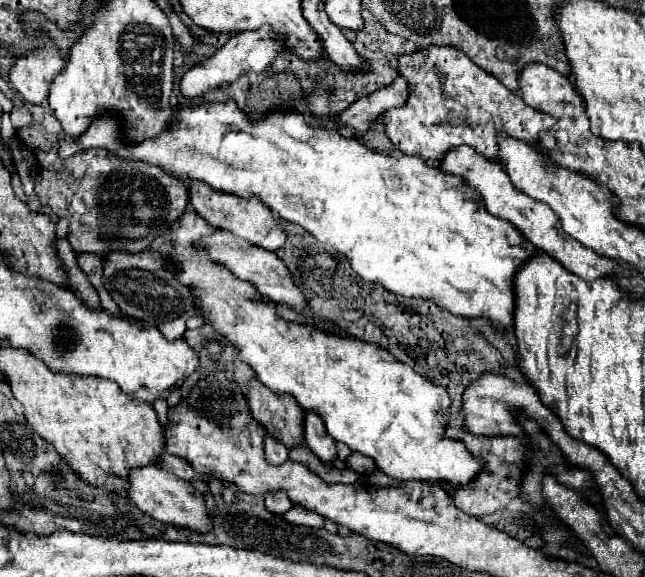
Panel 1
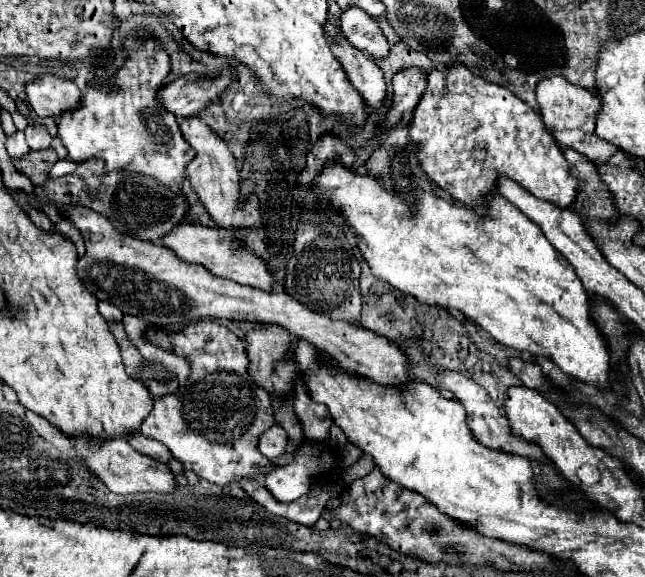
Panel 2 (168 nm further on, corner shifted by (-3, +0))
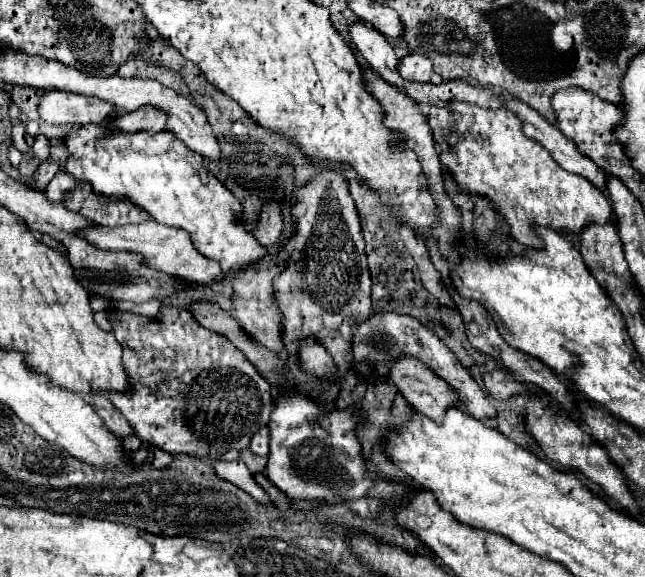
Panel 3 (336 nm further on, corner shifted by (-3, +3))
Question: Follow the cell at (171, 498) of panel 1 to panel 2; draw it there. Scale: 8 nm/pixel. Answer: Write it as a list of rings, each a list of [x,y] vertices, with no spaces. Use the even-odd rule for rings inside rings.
[[[70,438],[70,444],[86,460],[88,468],[114,494],[138,494],[138,492],[172,494],[172,490],[176,490],[176,486],[178,486],[172,470],[166,464],[156,462],[156,460],[152,460],[152,458],[148,458],[148,456],[132,450],[132,446],[128,446],[128,440],[126,438],[114,438],[114,440],[102,442],[98,446],[90,446],[88,444],[88,438]]]

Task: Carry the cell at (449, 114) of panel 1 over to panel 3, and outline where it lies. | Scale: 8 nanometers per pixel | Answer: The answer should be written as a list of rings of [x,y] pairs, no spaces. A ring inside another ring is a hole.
[[[450,103],[446,109],[432,107],[428,123],[440,147],[442,165],[462,189],[494,201],[508,221],[512,237],[526,249],[540,247],[536,227],[580,235],[590,223],[616,219],[606,195],[588,179],[564,171],[542,145],[526,139],[520,119],[512,111],[488,111],[470,103]]]

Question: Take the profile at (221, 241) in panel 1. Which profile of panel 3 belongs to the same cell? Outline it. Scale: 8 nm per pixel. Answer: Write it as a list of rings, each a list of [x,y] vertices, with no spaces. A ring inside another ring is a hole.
[[[152,219],[138,223],[138,225],[118,225],[118,227],[100,227],[100,225],[90,225],[84,231],[78,231],[78,235],[82,235],[82,239],[88,239],[88,243],[92,243],[94,247],[100,247],[104,251],[130,251],[130,253],[138,253],[144,259],[144,265],[162,271],[166,275],[176,275],[188,281],[200,281],[200,283],[210,283],[214,277],[218,277],[220,265],[204,255],[200,255],[196,251],[196,247],[192,245],[190,237],[186,231],[168,227],[168,225],[160,225]]]

